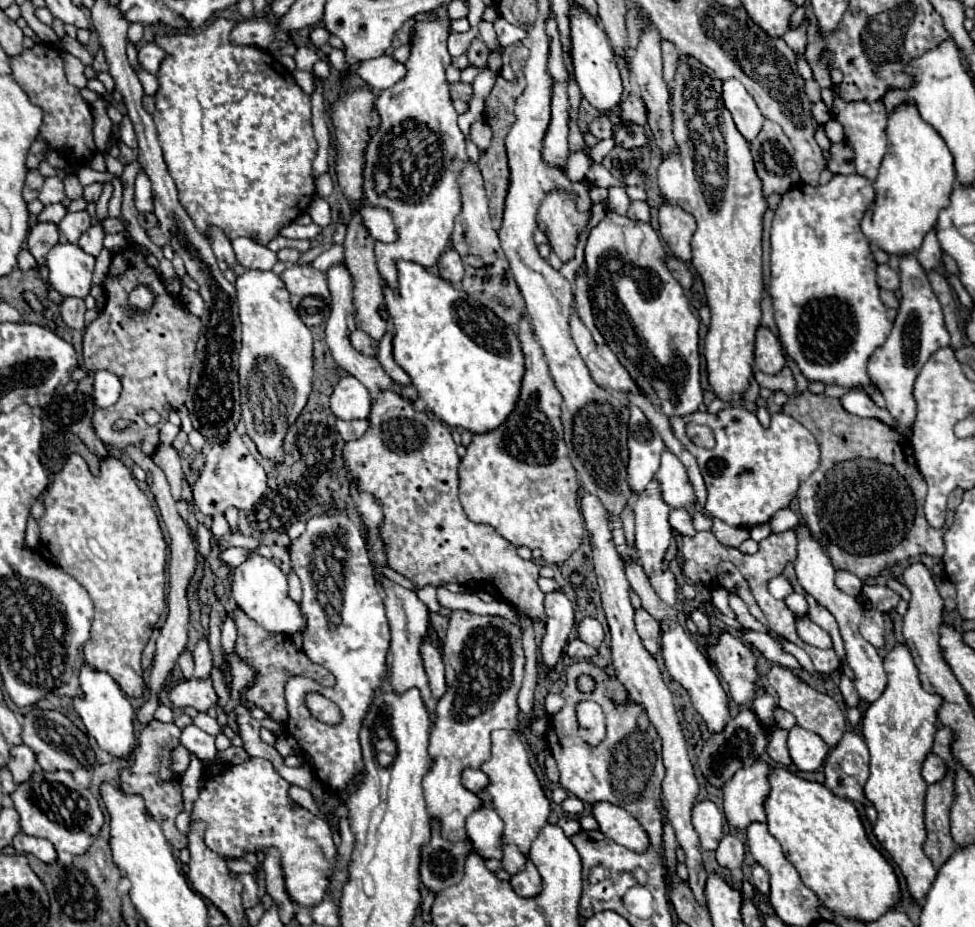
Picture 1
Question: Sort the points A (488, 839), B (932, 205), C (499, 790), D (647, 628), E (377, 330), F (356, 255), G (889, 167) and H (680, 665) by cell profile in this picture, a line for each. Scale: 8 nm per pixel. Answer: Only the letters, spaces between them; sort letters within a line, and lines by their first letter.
A
B G
C
D
E F
H

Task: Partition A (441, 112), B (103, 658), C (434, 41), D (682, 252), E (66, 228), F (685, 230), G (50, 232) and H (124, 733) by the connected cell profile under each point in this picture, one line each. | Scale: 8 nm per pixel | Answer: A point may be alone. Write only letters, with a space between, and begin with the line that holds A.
A C
B
D F
E
G
H

